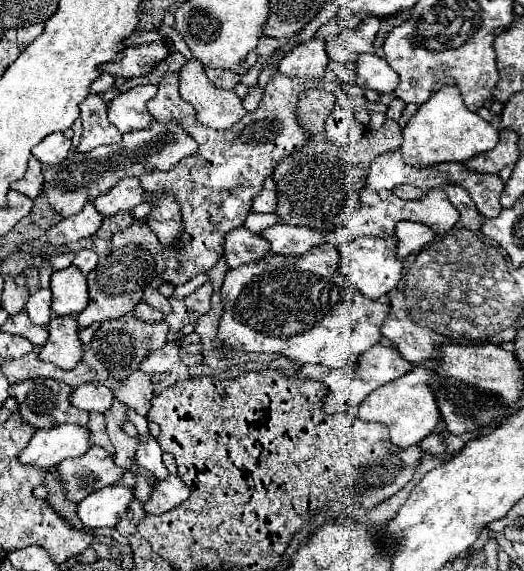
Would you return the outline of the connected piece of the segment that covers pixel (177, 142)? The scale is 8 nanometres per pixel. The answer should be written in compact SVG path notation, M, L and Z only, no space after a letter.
M155 121L147 129L129 131L123 135L121 143L103 145L89 153L73 151L61 165L53 165L51 169L43 171L45 183L43 191L49 195L51 207L61 215L75 215L81 211L85 201L93 201L97 195L107 193L119 179L123 177L139 177L151 171L169 171L179 165L181 159L191 157L197 153L197 143L177 121Z

